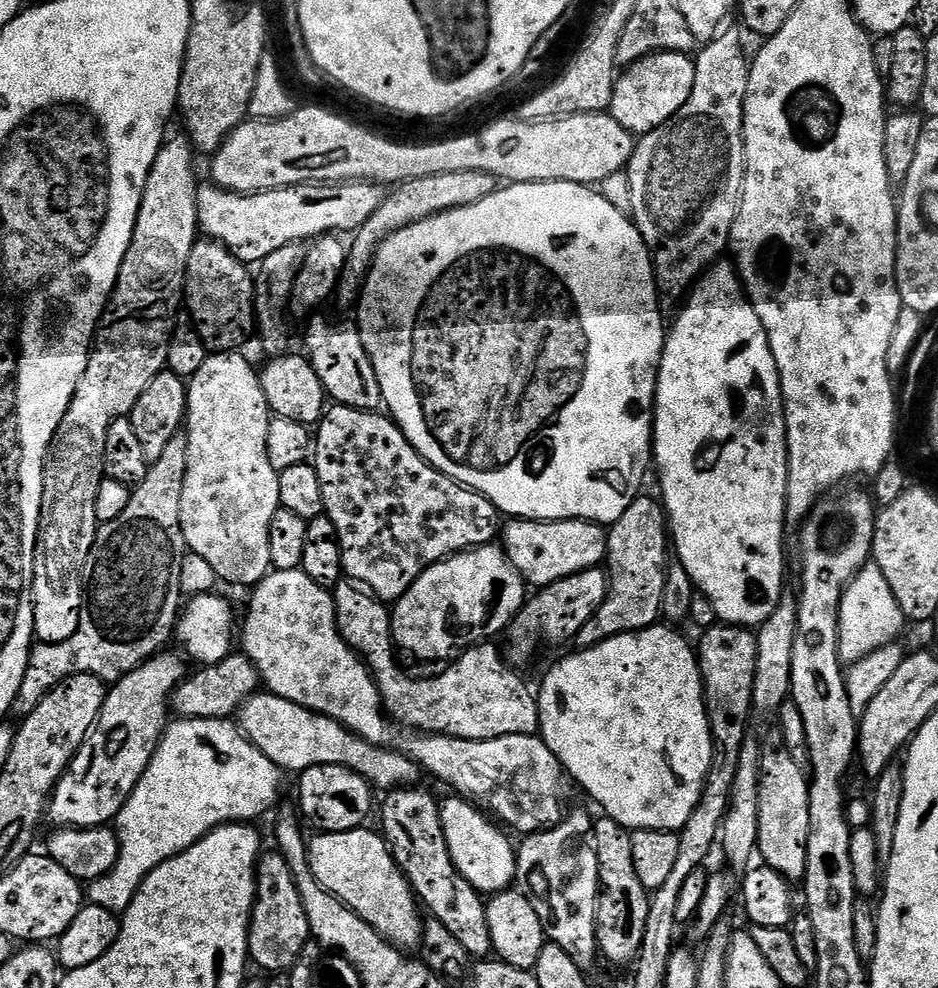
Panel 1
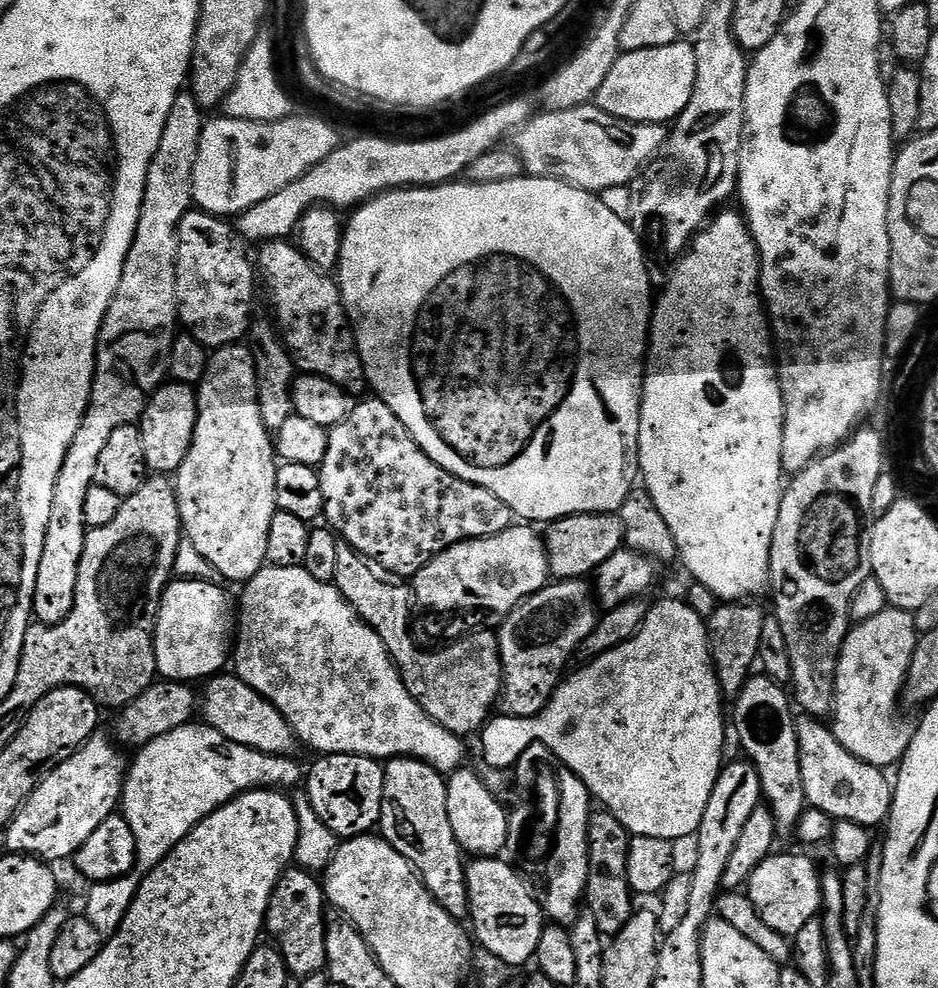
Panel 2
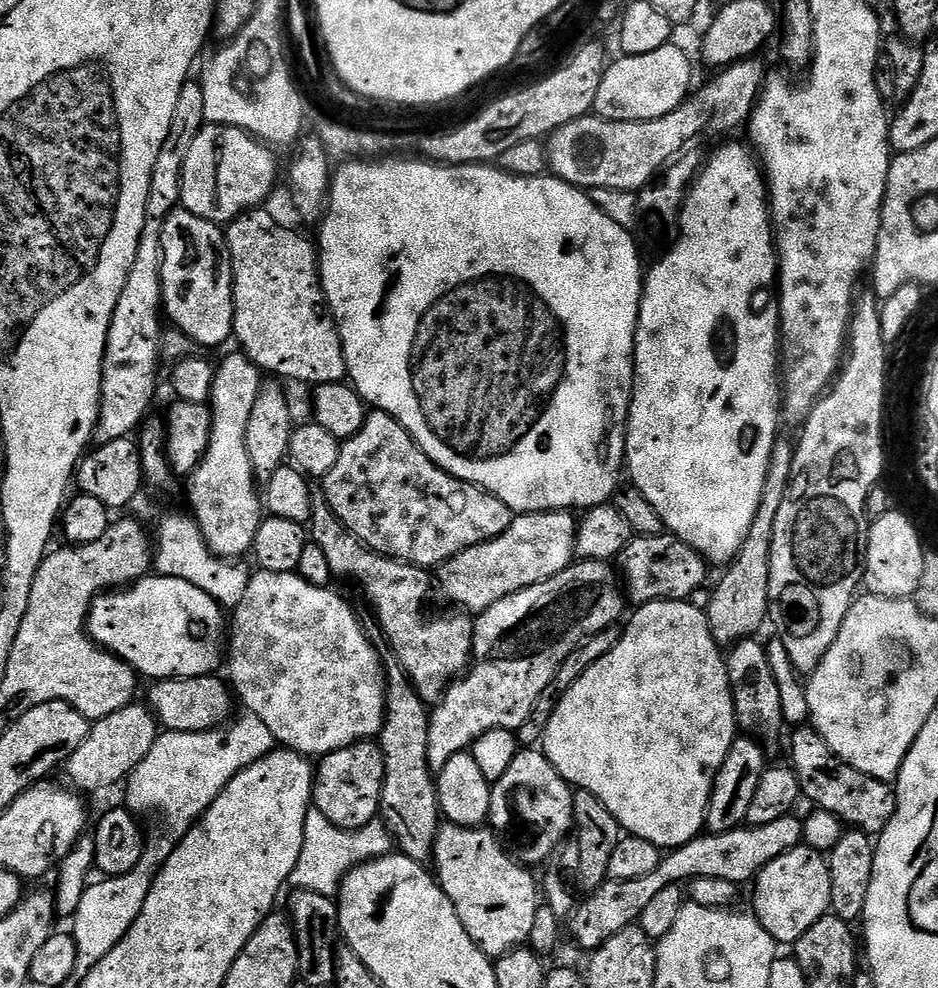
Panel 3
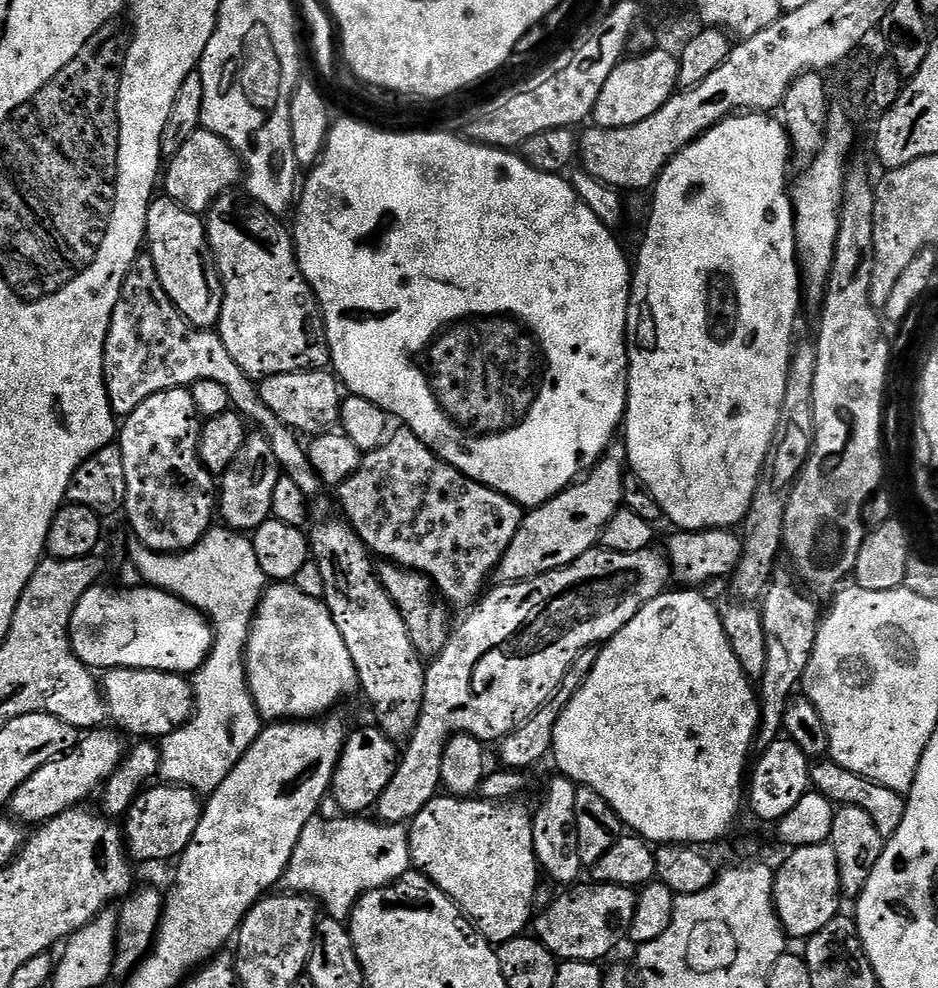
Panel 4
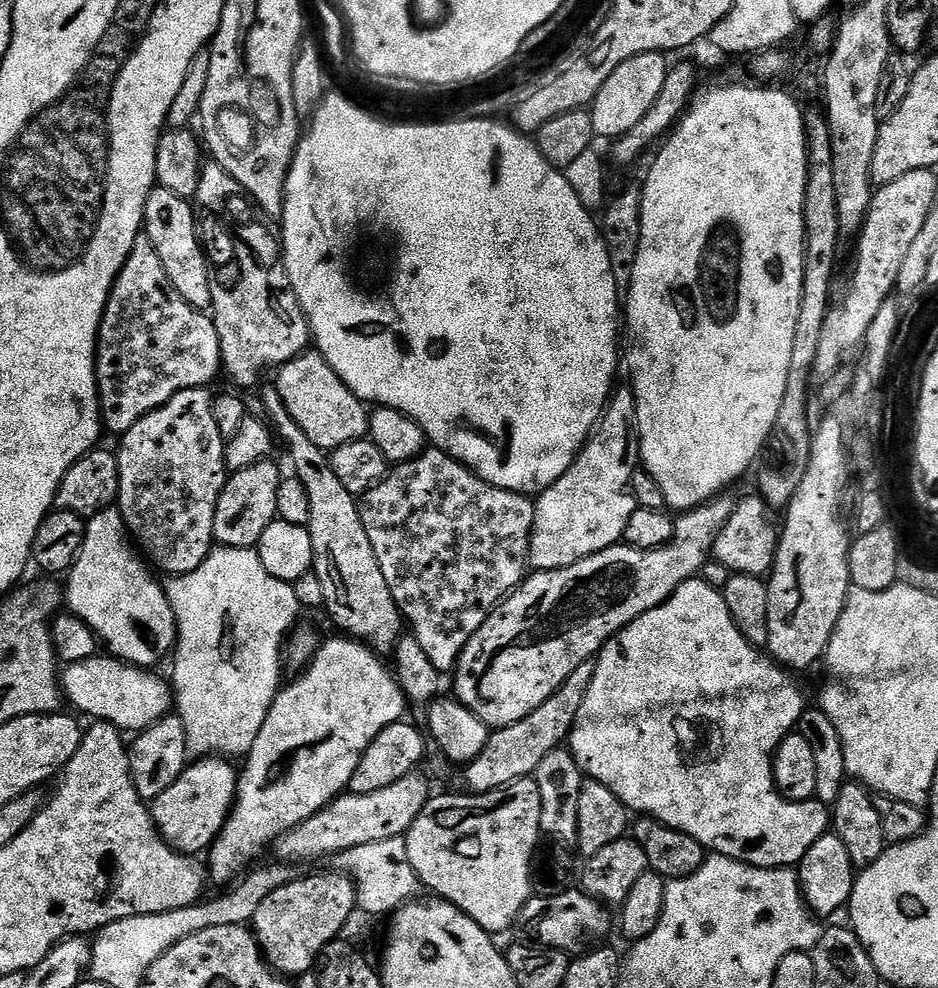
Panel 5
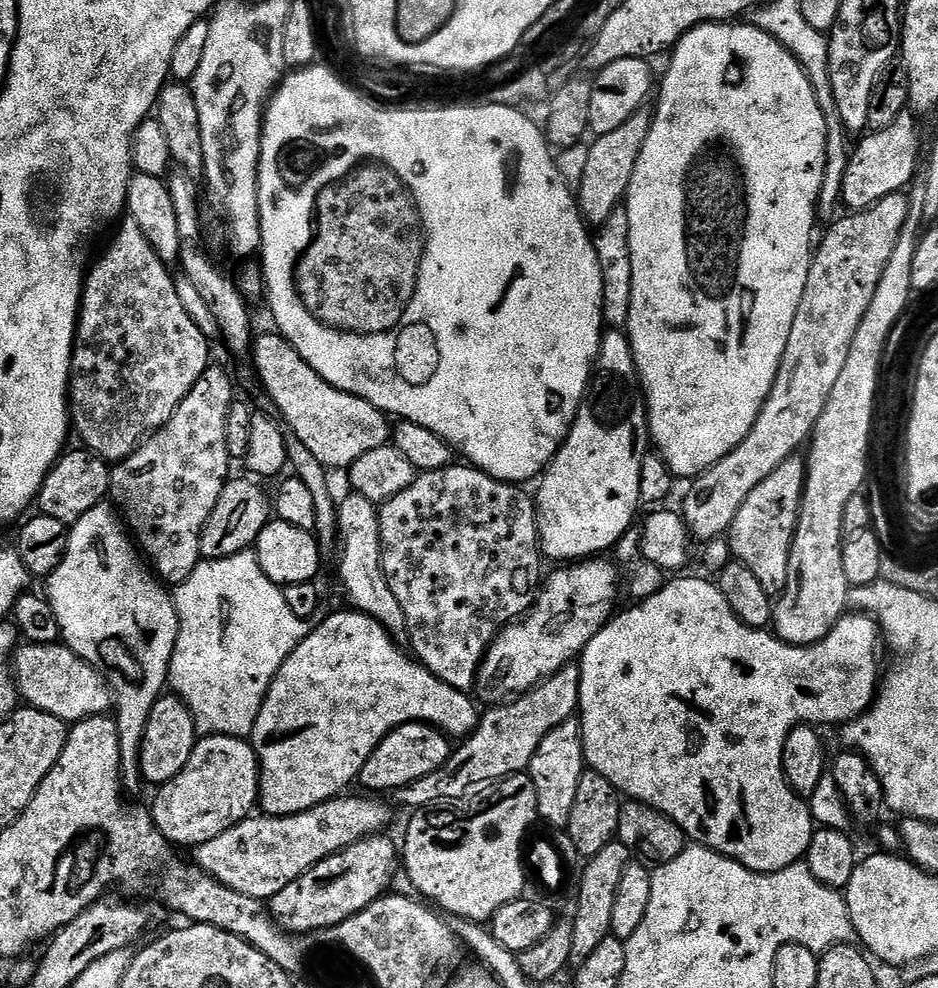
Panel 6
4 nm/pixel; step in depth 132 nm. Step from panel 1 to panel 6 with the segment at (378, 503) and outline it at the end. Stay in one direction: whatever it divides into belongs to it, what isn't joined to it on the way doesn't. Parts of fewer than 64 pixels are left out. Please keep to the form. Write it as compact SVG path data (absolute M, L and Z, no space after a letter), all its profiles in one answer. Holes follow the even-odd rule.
M456 462L442 470L430 470L417 475L416 481L402 494L394 494L386 503L379 505L380 513L380 545L382 546L382 570L386 574L386 582L390 590L394 590L394 598L402 606L402 614L406 614L406 626L408 627L408 644L414 653L415 659L423 664L430 674L434 674L446 686L454 686L454 690L471 693L476 687L476 672L488 653L493 640L509 624L525 617L532 610L536 602L538 589L542 584L540 576L540 534L536 530L536 505L533 497L524 493L523 487L496 480L481 472L479 468L473 468L464 462Z

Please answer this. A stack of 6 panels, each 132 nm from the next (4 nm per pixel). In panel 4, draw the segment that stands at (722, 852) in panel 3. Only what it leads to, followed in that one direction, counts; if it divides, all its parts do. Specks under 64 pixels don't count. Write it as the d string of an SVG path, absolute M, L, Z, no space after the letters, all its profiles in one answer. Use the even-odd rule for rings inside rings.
M595 882L577 883L575 886L569 887L567 890L561 891L557 895L556 901L551 904L545 912L539 913L534 920L534 935L537 940L542 941L546 946L546 950L550 950L561 961L565 960L591 960L593 962L603 961L603 956L608 956L620 943L625 943L628 940L628 931L630 930L630 922L634 922L634 910L636 909L636 898L638 895L637 889L627 888L626 886L618 886L617 884L597 884Z

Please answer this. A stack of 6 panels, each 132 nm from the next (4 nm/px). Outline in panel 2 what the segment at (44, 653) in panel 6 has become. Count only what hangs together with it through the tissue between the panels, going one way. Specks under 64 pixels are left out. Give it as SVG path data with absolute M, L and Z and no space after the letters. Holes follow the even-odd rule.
M217 674L203 685L202 699L198 708L202 713L203 723L209 728L218 730L231 742L264 752L267 756L286 756L295 753L298 741L286 718L271 704L267 698L252 689L235 674Z

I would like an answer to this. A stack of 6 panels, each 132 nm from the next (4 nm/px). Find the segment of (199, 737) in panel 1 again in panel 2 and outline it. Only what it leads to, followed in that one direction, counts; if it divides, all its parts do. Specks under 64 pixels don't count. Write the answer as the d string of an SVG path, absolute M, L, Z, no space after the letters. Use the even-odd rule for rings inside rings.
M193 722L182 726L178 730L170 730L170 734L162 734L162 738L154 738L154 742L143 745L139 749L140 752L136 756L136 761L131 761L128 774L124 777L124 795L122 797L122 815L125 822L130 826L130 830L134 834L134 842L136 843L136 867L133 871L129 872L127 876L119 876L116 880L105 880L103 882L96 882L91 885L92 888L88 892L88 909L86 909L86 915L88 920L94 925L94 927L105 934L114 934L120 929L120 923L122 918L126 918L126 914L130 910L132 900L138 894L138 886L144 877L150 874L150 870L154 870L161 862L166 858L166 854L170 854L170 850L174 850L174 846L178 846L178 842L185 840L192 831L201 824L202 821L210 814L214 814L222 806L226 806L232 800L236 800L244 792L252 792L255 788L271 788L273 790L289 790L288 788L295 789L296 783L301 783L302 780L302 768L292 761L291 755L286 756L267 756L264 752L256 752L253 748L247 748L241 744L231 744L230 741L222 734L218 734L218 730L209 728L207 726L201 726L199 723Z

